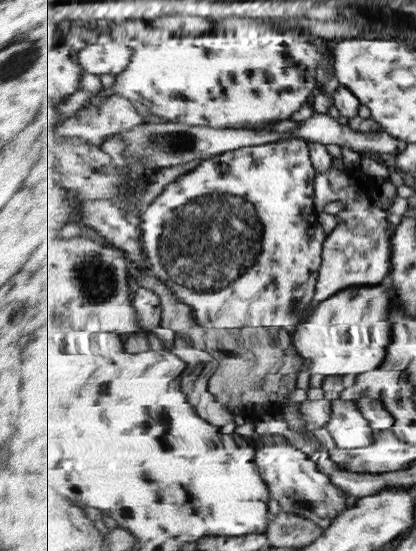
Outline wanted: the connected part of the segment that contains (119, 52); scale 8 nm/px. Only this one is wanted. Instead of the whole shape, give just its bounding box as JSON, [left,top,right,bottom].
[78,40,133,74]

